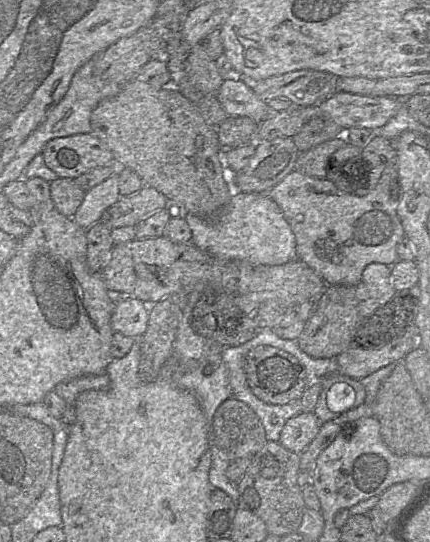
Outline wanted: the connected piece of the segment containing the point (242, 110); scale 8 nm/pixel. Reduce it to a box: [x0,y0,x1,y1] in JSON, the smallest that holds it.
[216,79,274,123]

